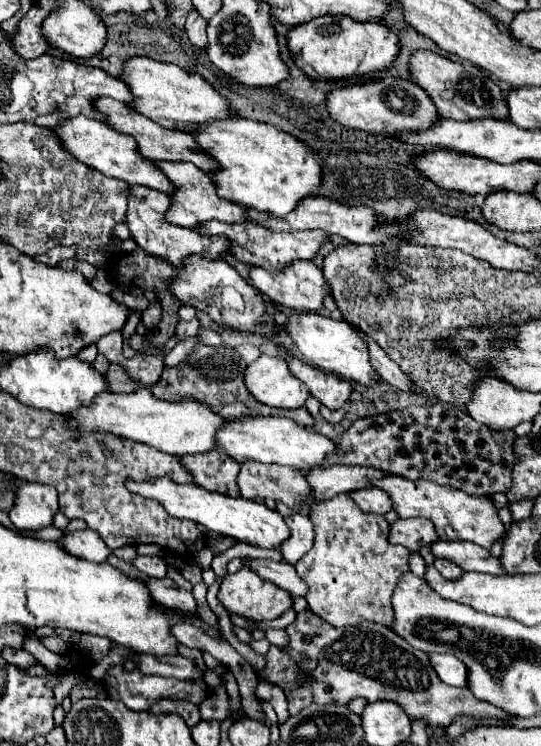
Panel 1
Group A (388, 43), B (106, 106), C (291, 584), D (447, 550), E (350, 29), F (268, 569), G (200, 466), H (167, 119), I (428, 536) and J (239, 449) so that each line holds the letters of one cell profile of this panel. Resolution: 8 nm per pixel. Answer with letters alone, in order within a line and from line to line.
A E
B
C F
D
G
H
I
J

